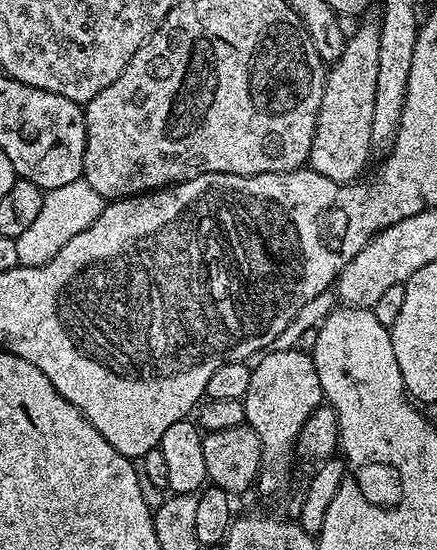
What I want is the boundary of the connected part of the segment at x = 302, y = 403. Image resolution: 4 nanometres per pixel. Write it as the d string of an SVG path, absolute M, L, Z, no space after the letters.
M298 347L285 350L267 350L254 361L249 378L249 390L243 395L245 406L245 423L257 430L257 438L261 438L263 447L263 468L271 476L287 476L291 472L291 455L296 455L295 443L301 434L301 426L324 403L325 397L321 390L321 378L317 378L317 366L311 361L310 355Z

